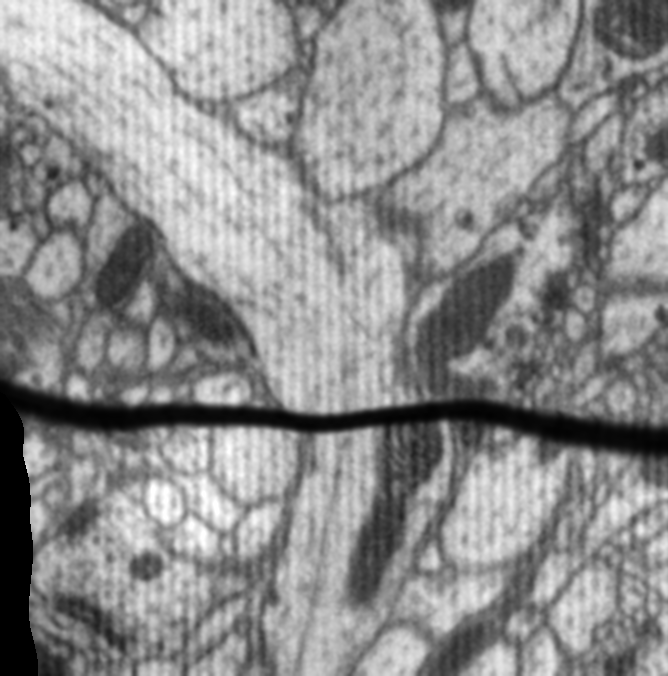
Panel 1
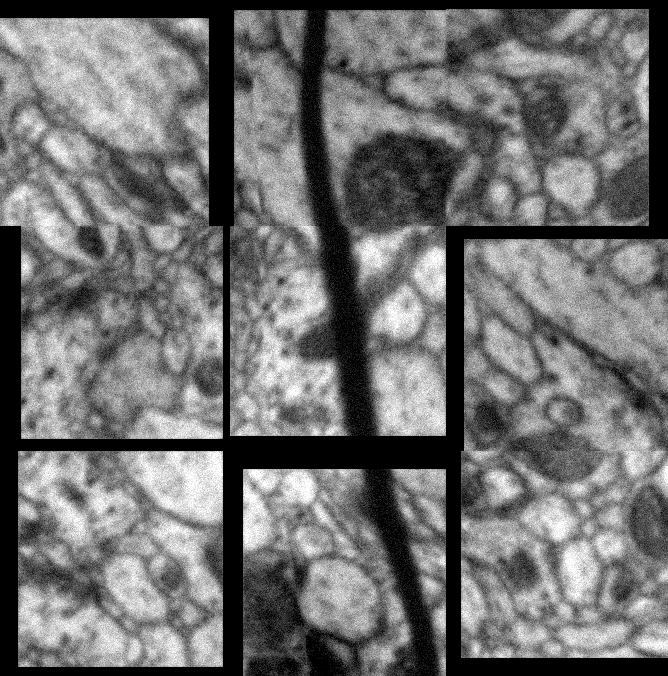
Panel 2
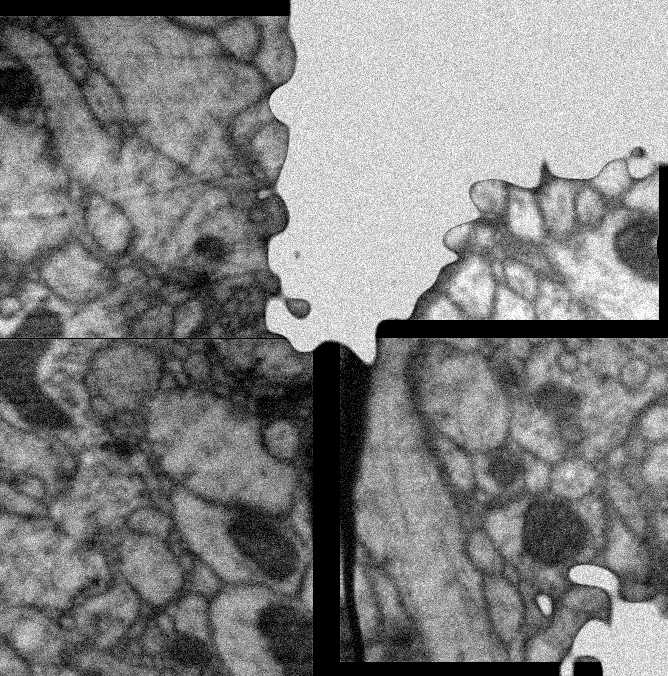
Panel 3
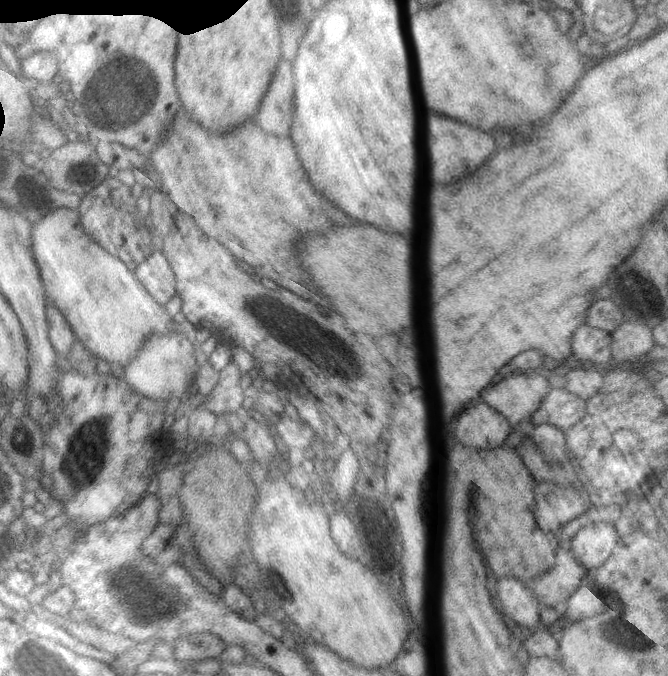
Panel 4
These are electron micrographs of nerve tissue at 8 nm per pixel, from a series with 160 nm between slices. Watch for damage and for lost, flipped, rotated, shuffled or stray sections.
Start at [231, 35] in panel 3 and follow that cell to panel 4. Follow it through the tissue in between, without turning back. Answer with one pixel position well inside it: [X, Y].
[276, 107]

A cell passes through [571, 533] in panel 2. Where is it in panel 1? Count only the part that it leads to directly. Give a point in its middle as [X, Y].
[165, 503]

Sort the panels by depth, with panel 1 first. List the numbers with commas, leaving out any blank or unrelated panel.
1, 4, 3, 2

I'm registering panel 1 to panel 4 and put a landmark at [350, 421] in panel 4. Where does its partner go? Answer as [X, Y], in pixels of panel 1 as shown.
[472, 389]

